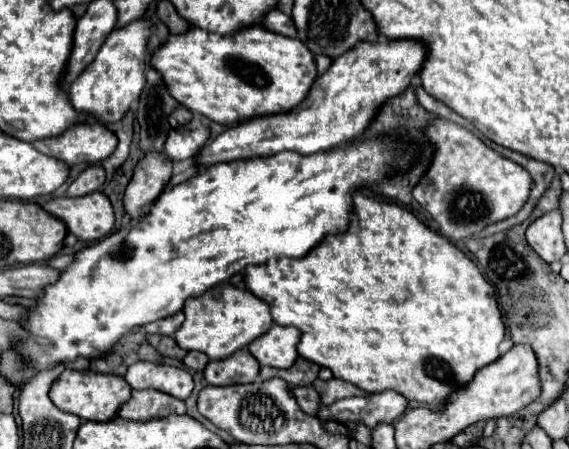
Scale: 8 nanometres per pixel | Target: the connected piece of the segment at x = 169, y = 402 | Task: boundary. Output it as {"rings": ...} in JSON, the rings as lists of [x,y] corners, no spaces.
{"rings":[[[145,389],[145,391],[133,391],[131,399],[121,407],[119,415],[129,421],[149,421],[157,417],[167,417],[171,413],[187,413],[185,401],[173,399],[171,395],[165,395],[161,391]]]}

